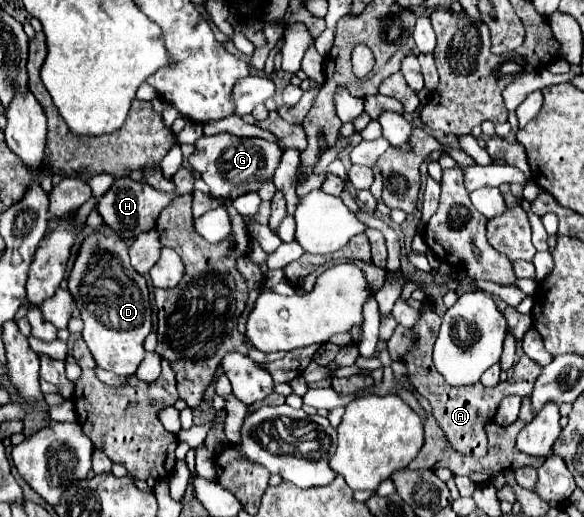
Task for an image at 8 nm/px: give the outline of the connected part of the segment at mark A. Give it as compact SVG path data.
M423 305L419 309L419 313L421 313L421 317L413 325L413 333L417 337L417 341L415 341L413 349L403 357L409 381L419 391L419 395L429 401L429 405L433 409L433 417L437 419L439 427L445 431L451 447L455 447L463 455L483 457L487 453L487 435L483 429L485 423L489 423L493 419L503 397L513 395L513 393L531 395L531 387L533 387L541 367L535 365L533 360L523 354L519 361L513 365L513 377L509 383L501 381L495 387L483 387L481 383L473 383L473 385L465 385L465 387L453 387L443 379L443 375L439 375L439 371L435 369L433 359L431 359L433 337L437 337L437 331L441 327L441 317L433 311L431 305Z

